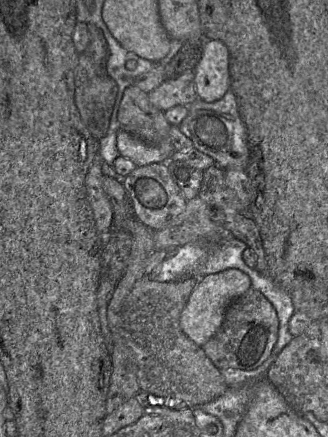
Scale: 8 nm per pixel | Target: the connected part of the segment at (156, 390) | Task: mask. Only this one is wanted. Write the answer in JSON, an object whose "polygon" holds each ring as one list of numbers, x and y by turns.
{"polygon":[[104,175,102,188,113,208,113,228,124,228,133,238,124,273,107,304,107,320,112,341,127,351,141,391,165,399,175,398,194,407,213,401,230,386,207,357,203,347,189,339,180,327,181,313,198,280,187,277,159,282,148,278,145,268,148,258,155,251,154,231,139,222,131,213,122,179]]}

